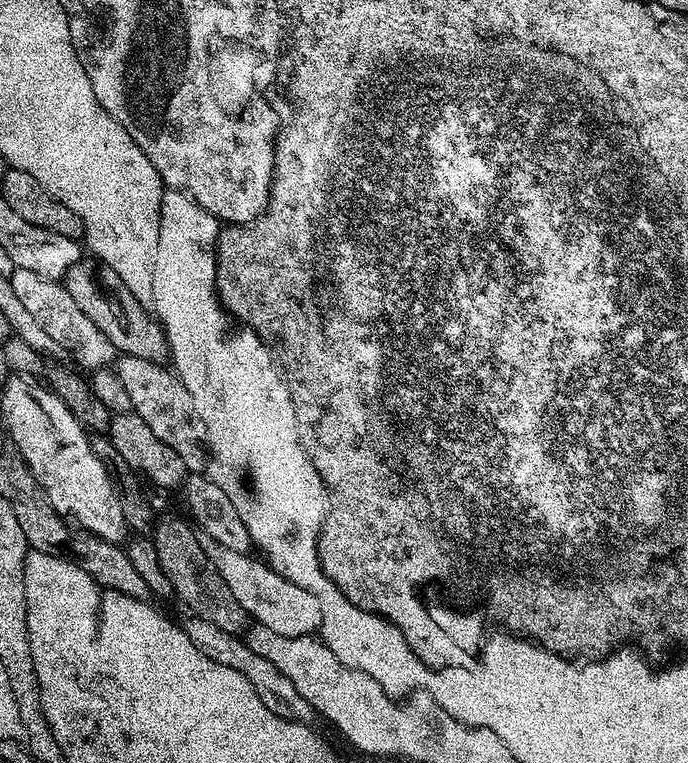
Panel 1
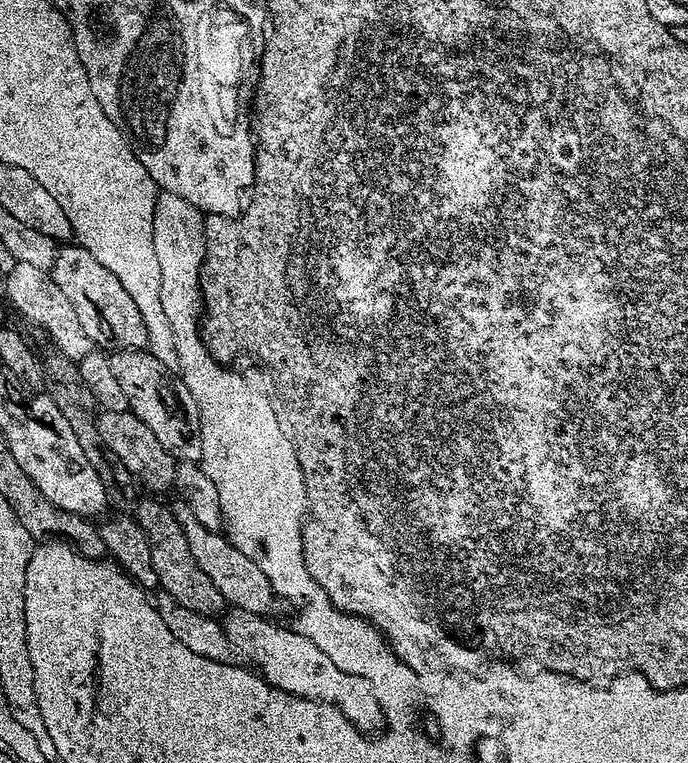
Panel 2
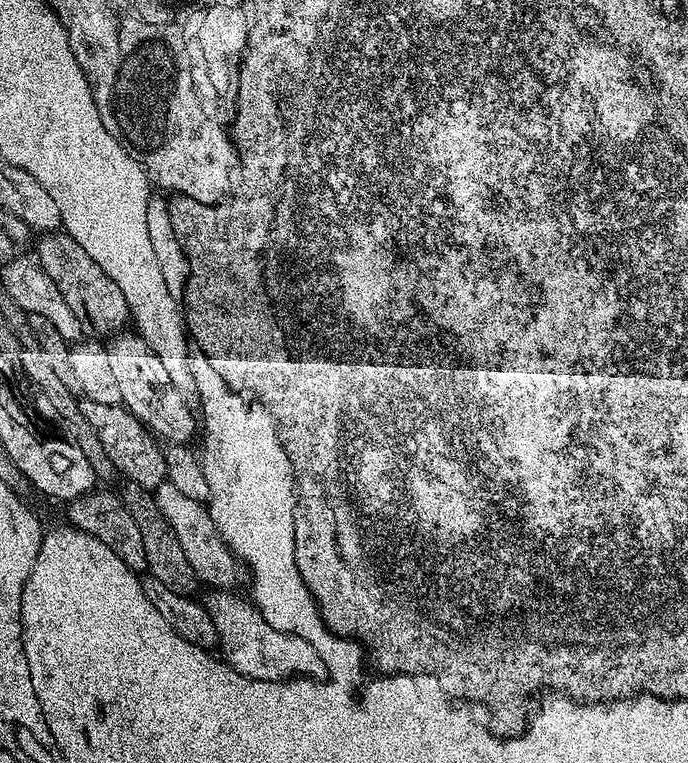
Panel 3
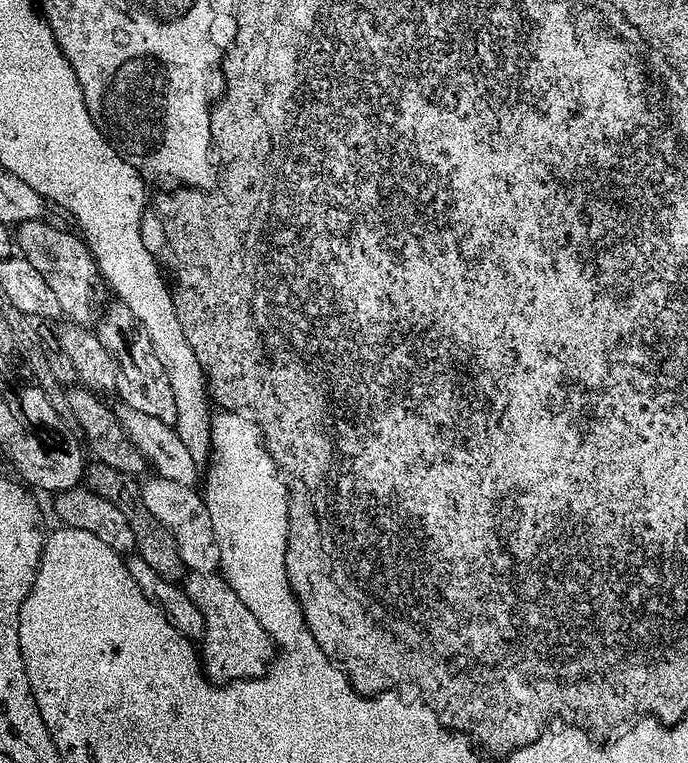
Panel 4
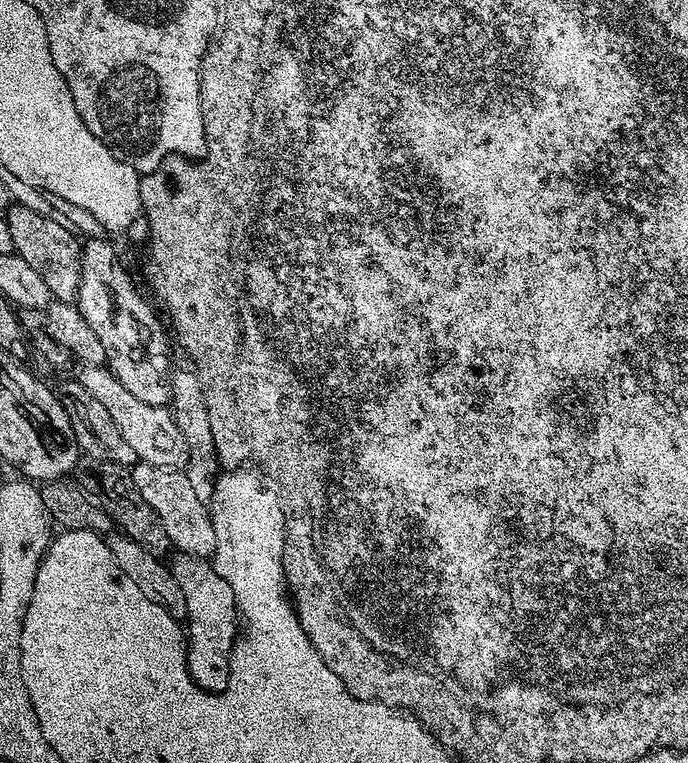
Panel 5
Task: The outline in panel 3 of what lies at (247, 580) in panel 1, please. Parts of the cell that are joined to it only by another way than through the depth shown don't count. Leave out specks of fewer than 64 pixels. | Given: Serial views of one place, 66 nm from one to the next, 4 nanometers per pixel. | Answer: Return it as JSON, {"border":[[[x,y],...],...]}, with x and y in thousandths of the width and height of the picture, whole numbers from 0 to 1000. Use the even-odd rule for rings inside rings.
{"border":[[[243,632],[230,636],[224,649],[230,668],[235,668],[235,679],[247,684],[247,695],[253,695],[286,761],[292,767],[304,765],[301,769],[308,773],[336,772],[337,764],[347,758],[349,750],[352,751],[352,739],[317,700],[301,664],[292,657],[265,647],[253,636]]]}

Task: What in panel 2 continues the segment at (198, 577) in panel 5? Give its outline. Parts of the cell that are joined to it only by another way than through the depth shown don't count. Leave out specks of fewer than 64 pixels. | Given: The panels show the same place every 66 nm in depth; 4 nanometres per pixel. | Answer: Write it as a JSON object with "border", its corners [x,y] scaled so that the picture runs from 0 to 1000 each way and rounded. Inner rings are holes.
{"border":[[[337,797],[327,801],[323,807],[326,830],[328,836],[334,836],[334,847],[339,856],[350,866],[359,868],[376,885],[394,896],[406,907],[416,907],[420,912],[438,912],[440,917],[462,917],[467,923],[480,923],[493,928],[494,934],[503,940],[520,958],[531,962],[545,961],[547,954],[558,948],[558,933],[552,928],[552,921],[547,913],[547,906],[539,894],[535,893],[533,885],[523,881],[499,881],[474,857],[465,851],[465,845],[453,840],[452,832],[442,834],[429,822],[406,823],[390,807],[376,807],[368,802],[359,802],[350,797]]]}

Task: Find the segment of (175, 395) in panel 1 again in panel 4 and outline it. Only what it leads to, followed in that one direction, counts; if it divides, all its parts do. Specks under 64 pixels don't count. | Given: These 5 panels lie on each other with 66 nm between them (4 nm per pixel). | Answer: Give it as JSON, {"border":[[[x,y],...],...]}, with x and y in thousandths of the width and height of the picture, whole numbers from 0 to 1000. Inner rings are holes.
{"border":[[[164,397],[164,404],[157,410],[150,410],[142,429],[138,431],[140,440],[154,453],[154,459],[164,467],[169,476],[170,503],[167,512],[174,516],[173,523],[189,531],[195,537],[206,537],[206,543],[219,543],[235,553],[247,557],[256,554],[256,539],[253,537],[253,511],[247,511],[247,495],[230,493],[238,482],[230,482],[230,474],[218,467],[218,448],[209,443],[195,451],[192,435],[177,435],[174,427],[189,422],[189,406],[182,398]]]}

